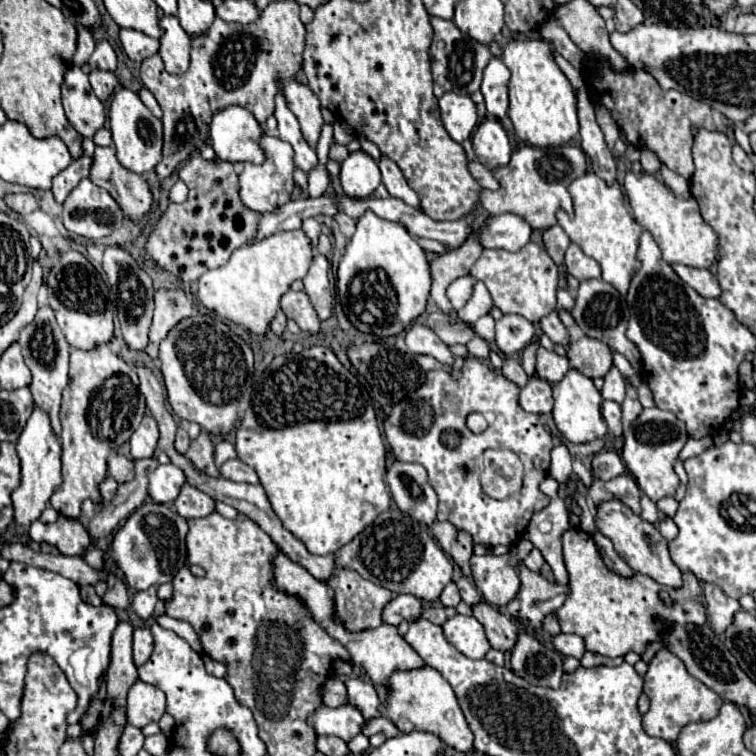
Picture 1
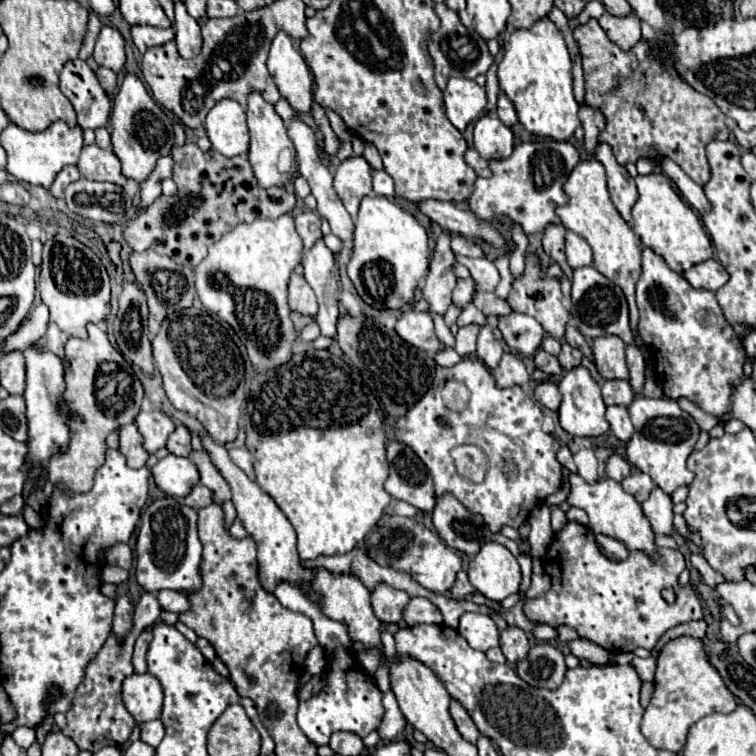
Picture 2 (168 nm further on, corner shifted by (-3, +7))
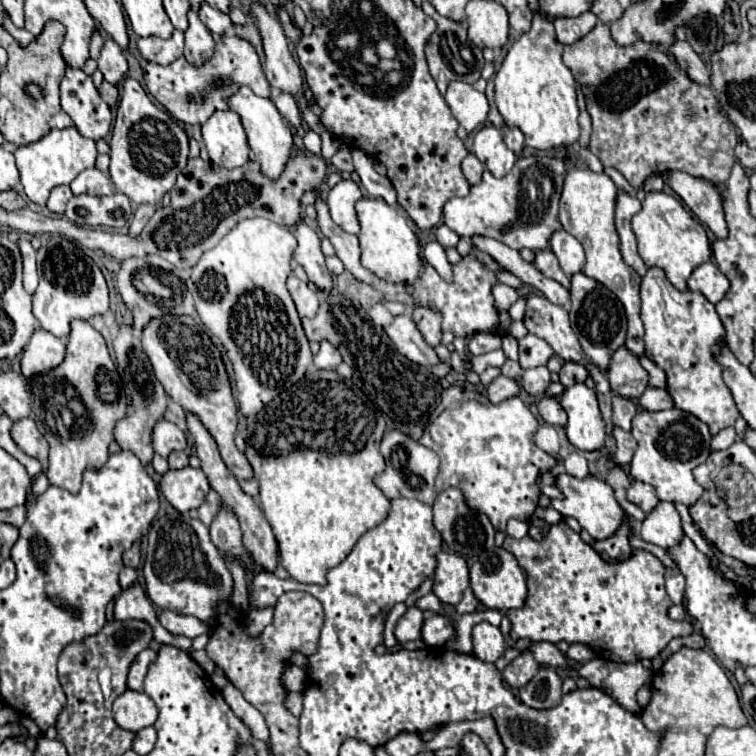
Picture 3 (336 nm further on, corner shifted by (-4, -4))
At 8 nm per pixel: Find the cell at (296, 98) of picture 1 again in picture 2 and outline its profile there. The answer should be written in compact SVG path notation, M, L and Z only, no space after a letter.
M283 32L273 38L267 68L279 94L297 114L313 112L313 76L303 56L293 48L291 38Z

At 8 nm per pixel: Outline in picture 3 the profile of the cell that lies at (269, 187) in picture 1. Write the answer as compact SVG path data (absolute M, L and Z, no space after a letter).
M242 85L234 95L226 97L226 103L232 111L236 111L242 119L242 125L244 125L244 131L246 131L246 137L248 137L248 145L250 149L254 151L260 167L262 167L262 173L270 179L278 179L278 175L282 175L284 171L284 165L286 165L286 159L290 157L290 151L292 151L292 133L290 133L290 127L284 123L282 115L278 113L276 105L266 99L266 97L258 97L250 87Z

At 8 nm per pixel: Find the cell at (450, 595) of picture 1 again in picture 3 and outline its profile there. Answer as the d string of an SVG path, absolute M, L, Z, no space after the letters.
M466 589L462 601L456 605L456 611L458 611L460 615L464 615L464 613L474 613L476 609L478 609L478 599L474 597L472 589Z

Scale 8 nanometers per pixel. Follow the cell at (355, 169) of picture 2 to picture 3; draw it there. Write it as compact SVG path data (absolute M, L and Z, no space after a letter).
M352 179L340 181L326 195L326 205L328 205L332 221L338 227L342 227L346 233L352 233L352 235L358 235L358 231L360 231L356 211L354 211L354 203L360 197L364 197L364 195L362 195L360 187Z

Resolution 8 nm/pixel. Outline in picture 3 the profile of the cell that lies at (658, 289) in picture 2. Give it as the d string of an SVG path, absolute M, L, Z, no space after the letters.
M650 267L642 279L640 297L646 351L650 353L650 359L666 371L668 393L672 395L674 405L702 419L712 435L722 427L734 425L740 413L722 379L722 367L714 363L714 347L726 337L714 305L698 291L678 291L658 267Z

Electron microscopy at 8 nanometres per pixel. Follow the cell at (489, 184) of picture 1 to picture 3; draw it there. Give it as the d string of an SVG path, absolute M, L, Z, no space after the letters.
M468 153L460 167L462 167L462 173L466 175L466 179L468 179L468 183L470 183L470 185L478 185L478 183L482 181L484 165L478 161L478 157L476 157L474 153Z

